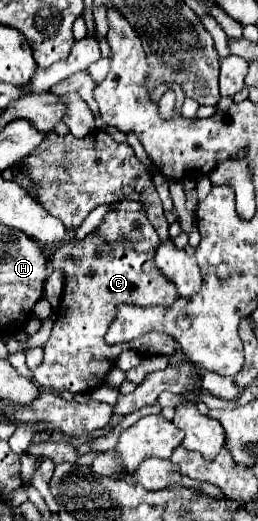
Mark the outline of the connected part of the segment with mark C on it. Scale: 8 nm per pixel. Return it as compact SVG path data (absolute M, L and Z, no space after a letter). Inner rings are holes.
M110 210L100 226L84 240L70 243L74 244L70 246L70 252L75 252L70 262L64 262L66 284L58 308L60 318L54 322L52 336L44 344L44 360L36 370L32 370L32 378L52 392L90 392L104 384L106 374L114 368L124 348L136 348L144 356L174 354L174 338L160 332L144 334L128 344L110 346L104 340L104 334L114 320L120 304L172 304L178 298L176 286L158 270L154 262L160 238L156 236L156 230L152 230L144 210Z

